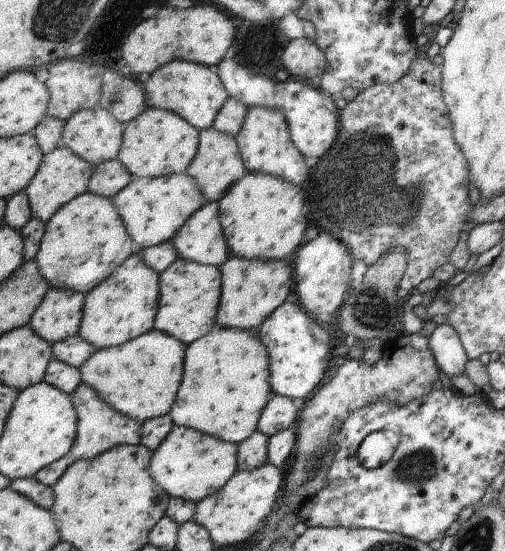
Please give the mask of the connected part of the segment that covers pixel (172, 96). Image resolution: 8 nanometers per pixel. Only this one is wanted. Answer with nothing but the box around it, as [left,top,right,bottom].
[142,59,230,131]

